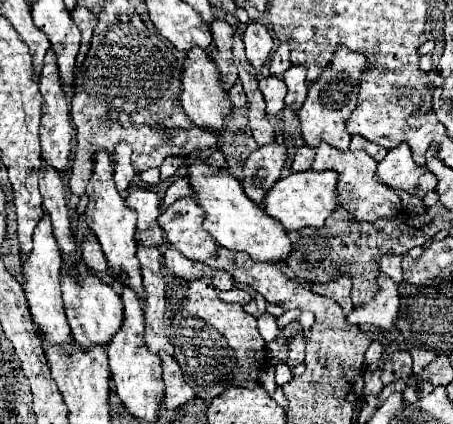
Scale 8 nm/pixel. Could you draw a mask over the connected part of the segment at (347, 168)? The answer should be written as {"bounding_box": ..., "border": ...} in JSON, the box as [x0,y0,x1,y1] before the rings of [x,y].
{"bounding_box":[312,144,402,222],"border":[[[320,144],[316,148],[316,160],[312,164],[312,170],[322,172],[322,170],[334,170],[338,174],[338,184],[336,184],[336,198],[340,206],[352,214],[356,222],[376,222],[380,218],[392,218],[402,212],[400,198],[394,190],[388,186],[382,186],[376,182],[376,162],[366,154],[366,152],[340,152],[332,148],[330,144]]]}

